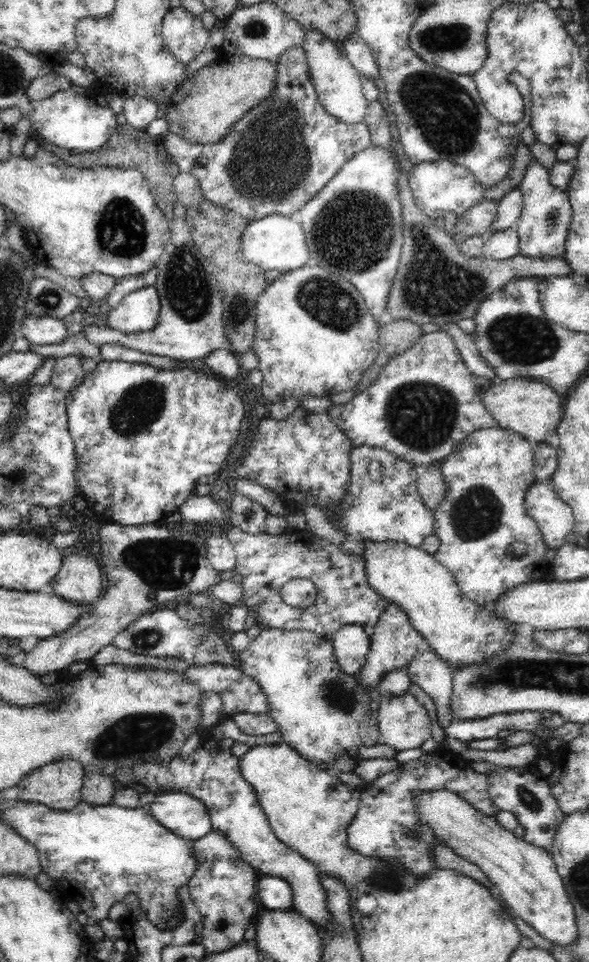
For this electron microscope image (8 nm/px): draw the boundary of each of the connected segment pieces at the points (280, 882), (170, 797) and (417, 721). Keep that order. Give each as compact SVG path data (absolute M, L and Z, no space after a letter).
M265 875L257 882L257 896L263 908L270 910L293 909L292 887L282 878Z
M164 793L148 806L152 817L169 832L195 841L212 831L208 809L198 799L184 793Z
M408 692L402 696L382 695L377 719L382 743L396 752L421 748L432 738L428 710Z

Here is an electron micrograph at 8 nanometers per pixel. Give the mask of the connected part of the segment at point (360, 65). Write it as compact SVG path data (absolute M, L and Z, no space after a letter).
M355 31L351 36L342 42L343 53L353 64L353 67L359 72L362 78L370 78L375 81L378 79L378 65L376 65L374 56L369 46L360 38Z

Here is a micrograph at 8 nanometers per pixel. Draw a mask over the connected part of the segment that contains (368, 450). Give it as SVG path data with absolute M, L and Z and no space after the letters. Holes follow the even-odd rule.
M354 446L351 450L351 478L348 494L342 502L344 509L344 522L340 524L342 531L346 531L350 535L350 540L356 542L406 542L413 547L420 547L422 542L431 535L434 535L433 526L435 522L434 511L428 509L424 505L423 498L418 494L417 482L419 478L416 475L415 465L403 461L395 454L376 446ZM372 464L372 470L376 470L374 466L378 464L380 476L370 476L368 468Z

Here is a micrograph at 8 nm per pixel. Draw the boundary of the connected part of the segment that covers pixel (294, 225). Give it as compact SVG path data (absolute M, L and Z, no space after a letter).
M266 215L250 221L242 234L240 252L248 263L264 271L277 270L286 273L310 263L310 249L300 222L294 222L288 215Z

